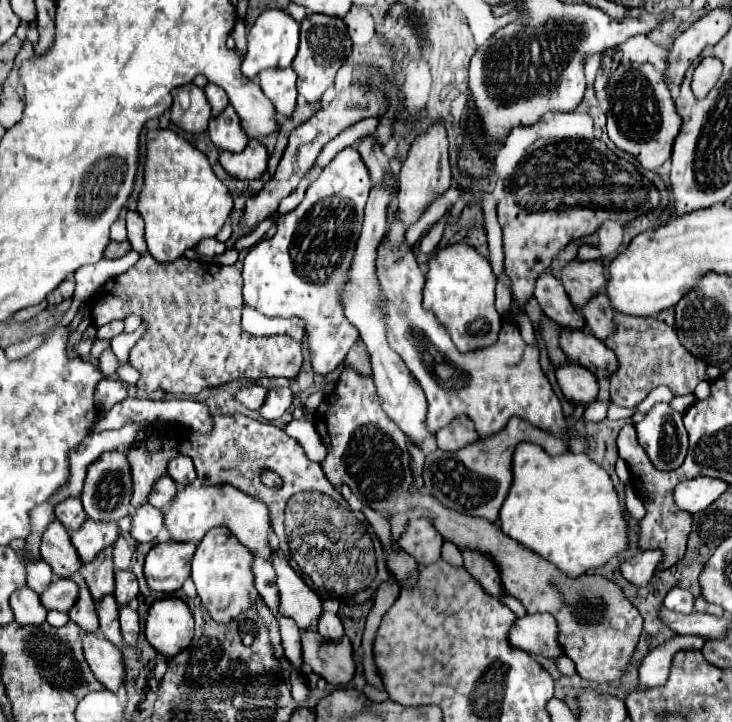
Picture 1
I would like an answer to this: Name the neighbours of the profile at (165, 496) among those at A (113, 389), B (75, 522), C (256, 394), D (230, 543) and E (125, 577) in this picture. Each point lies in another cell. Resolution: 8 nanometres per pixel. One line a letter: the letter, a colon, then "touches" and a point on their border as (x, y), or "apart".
A: apart
B: apart
C: apart
D: apart
E: apart

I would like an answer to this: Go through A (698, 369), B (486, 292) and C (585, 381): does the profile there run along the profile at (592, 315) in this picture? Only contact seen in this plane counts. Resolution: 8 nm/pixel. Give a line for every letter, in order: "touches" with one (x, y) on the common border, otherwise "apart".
A: touches (615, 327)
B: apart
C: apart

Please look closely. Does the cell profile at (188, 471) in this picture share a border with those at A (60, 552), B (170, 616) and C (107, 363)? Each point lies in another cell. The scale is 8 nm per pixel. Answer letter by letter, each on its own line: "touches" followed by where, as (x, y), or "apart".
A: apart
B: apart
C: apart

